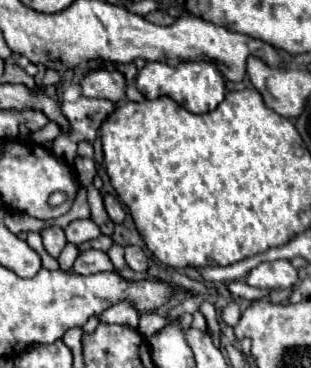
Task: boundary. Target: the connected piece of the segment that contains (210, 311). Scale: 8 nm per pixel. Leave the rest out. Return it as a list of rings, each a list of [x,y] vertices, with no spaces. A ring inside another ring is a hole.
[[[205,301],[201,304],[199,308],[200,312],[204,315],[209,330],[211,330],[211,333],[215,336],[220,336],[220,326],[218,322],[218,312],[216,308],[213,306],[213,304]]]

